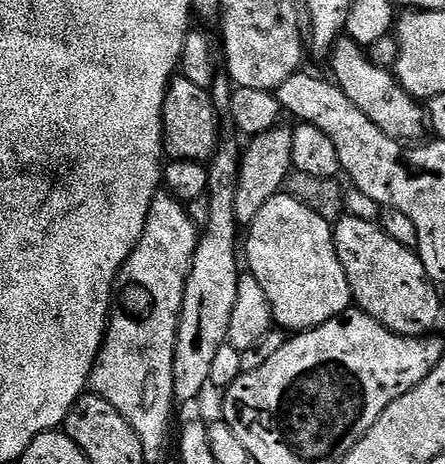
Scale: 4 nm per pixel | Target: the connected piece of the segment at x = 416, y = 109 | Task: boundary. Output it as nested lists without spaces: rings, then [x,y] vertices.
[[[340,38],[334,43],[329,53],[330,68],[334,71],[333,83],[338,85],[348,98],[352,98],[352,106],[364,110],[384,134],[403,142],[418,142],[423,139],[422,128],[427,127],[428,116],[423,105],[414,97],[409,96],[402,85],[398,83],[398,77],[389,68],[381,68],[374,65],[367,56],[367,49],[357,44],[355,40]]]

